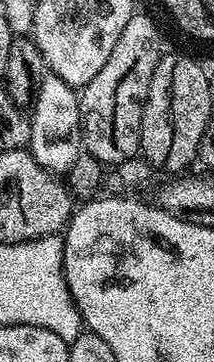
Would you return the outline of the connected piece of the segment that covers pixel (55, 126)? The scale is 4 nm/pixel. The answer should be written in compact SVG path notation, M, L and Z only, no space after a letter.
M51 72L41 80L39 92L31 105L30 141L27 149L34 160L51 174L63 175L77 161L83 151L82 115L78 92Z

